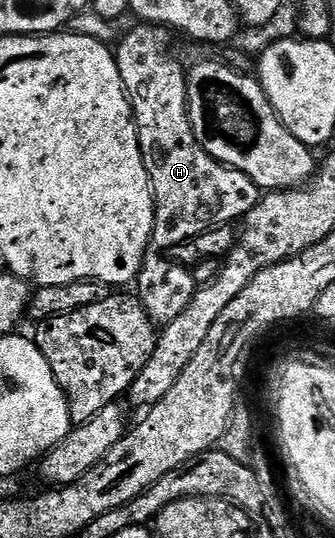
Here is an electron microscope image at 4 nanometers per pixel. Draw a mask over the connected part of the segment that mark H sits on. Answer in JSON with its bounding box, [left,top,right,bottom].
[114,22,262,250]

